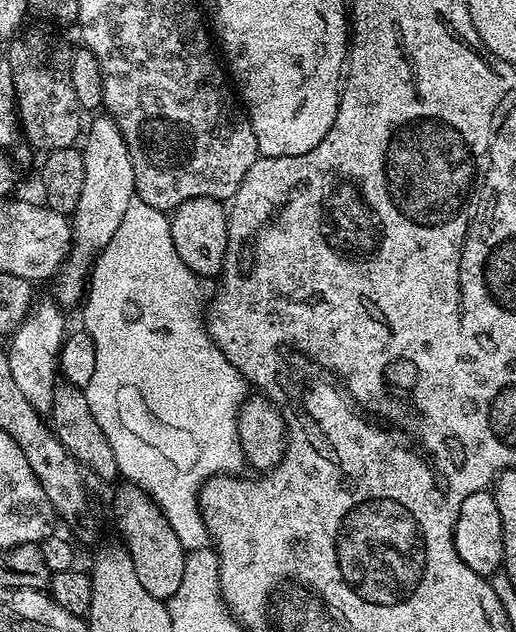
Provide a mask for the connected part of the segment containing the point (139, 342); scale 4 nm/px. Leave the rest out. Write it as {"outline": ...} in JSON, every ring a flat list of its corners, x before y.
{"outline":[[131,199,130,204,126,204,126,213,122,215,122,224,118,224,118,232,114,232,112,239,95,255,91,263,90,277,87,279,86,293,82,299,83,329,94,340,94,376,90,379,90,384,83,387,86,400,91,403,97,420,110,440,110,448,114,448,114,460,118,460,120,478,125,483,137,486,139,490,145,490,151,496,152,501,156,502,160,511,164,513,174,536,178,536,178,540,188,552,207,547,210,542,209,532,204,526,198,509,200,487,210,478,235,475,240,472,236,470,244,466,246,450,238,432,238,415,240,407,244,405,250,394,250,383,244,379,243,374,238,373,234,364,230,364,230,360,226,360,226,356,208,335,206,294,204,298,204,290,200,285,202,285,201,279,193,270,186,268,186,264,182,262,182,256,178,256,174,248,169,215,165,211,146,204,146,200,140,199,134,202]]}

